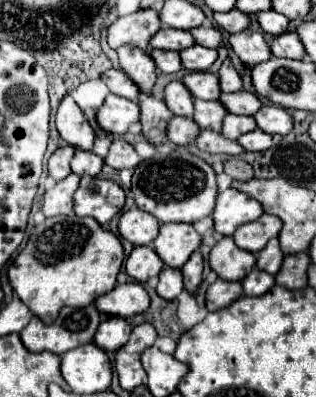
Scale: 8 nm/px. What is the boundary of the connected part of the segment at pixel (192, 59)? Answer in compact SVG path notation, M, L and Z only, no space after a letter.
M191 46L179 52L181 54L181 62L187 70L209 70L211 64L217 60L217 50L205 48L205 46Z

